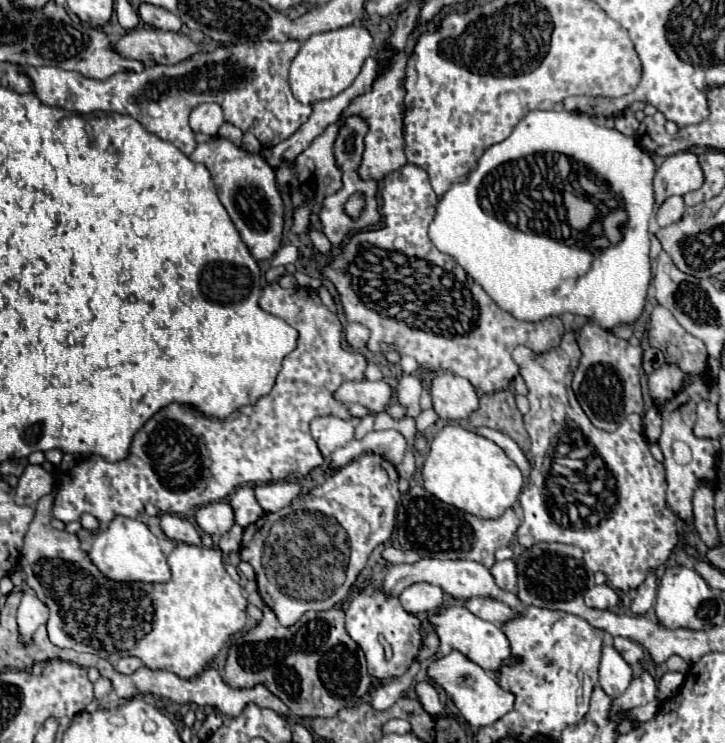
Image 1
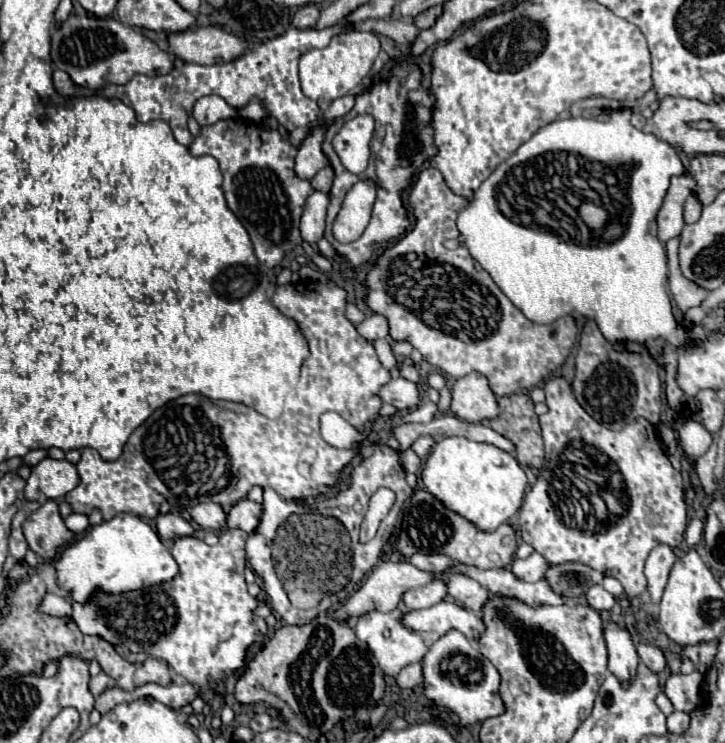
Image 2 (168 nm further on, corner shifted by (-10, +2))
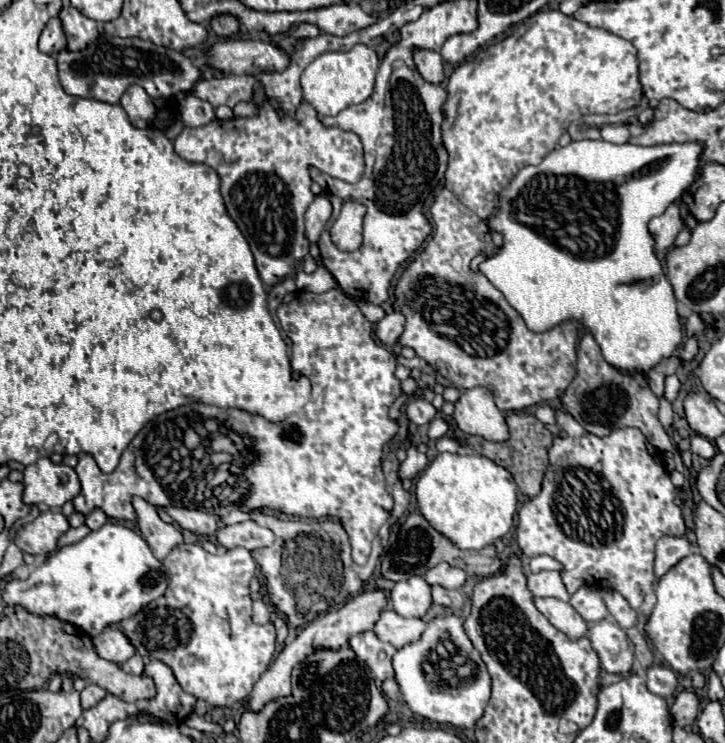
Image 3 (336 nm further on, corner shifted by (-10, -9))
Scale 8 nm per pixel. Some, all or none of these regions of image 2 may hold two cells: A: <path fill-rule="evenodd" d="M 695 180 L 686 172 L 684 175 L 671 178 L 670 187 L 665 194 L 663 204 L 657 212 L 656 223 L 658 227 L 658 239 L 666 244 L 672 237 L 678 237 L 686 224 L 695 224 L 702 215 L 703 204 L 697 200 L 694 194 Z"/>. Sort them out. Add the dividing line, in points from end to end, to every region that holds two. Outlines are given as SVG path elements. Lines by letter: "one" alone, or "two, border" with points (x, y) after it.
A: two, border (693, 194), (684, 201), (683, 219), (685, 224)

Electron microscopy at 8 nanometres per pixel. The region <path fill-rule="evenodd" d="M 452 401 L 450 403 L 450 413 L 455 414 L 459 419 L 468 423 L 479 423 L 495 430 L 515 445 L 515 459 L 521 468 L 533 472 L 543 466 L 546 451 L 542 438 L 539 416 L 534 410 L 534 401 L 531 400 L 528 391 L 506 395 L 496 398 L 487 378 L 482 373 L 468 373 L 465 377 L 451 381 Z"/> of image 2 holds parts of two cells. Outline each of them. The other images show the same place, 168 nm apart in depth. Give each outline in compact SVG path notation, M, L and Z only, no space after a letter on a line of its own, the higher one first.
M468 373L451 381L452 401L450 413L468 423L499 416L498 398L482 373Z
M528 391L498 398L498 408L499 416L492 419L484 419L482 425L486 425L490 429L495 430L515 445L514 456L519 465L521 465L521 468L530 471L529 467L531 467L533 472L537 472L544 464L546 451L544 448L539 416L535 413L534 401L531 400Z

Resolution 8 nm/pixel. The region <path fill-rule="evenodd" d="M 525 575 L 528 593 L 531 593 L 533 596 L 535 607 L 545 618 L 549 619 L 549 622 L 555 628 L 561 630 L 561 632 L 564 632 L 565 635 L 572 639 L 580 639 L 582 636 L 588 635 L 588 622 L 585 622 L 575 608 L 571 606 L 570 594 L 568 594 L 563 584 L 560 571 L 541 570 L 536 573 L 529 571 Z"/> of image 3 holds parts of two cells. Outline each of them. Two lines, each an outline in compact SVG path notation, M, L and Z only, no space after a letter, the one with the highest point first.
M541 570L536 573L529 571L525 575L528 593L533 597L552 597L564 602L570 601L570 594L563 584L560 571Z
M533 597L535 607L549 622L572 639L580 639L588 635L589 625L581 618L570 601L564 602L559 598Z

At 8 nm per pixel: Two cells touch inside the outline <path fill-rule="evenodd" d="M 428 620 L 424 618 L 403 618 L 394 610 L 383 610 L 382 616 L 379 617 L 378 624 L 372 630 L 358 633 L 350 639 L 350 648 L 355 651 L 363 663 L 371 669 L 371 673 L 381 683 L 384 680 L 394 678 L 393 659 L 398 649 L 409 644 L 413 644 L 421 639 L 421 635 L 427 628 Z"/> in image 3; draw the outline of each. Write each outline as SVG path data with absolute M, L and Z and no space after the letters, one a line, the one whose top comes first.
M383 610L378 624L373 631L383 641L393 645L397 649L413 644L421 639L421 635L427 628L428 620L424 618L403 618L394 610Z
M373 629L353 636L350 639L350 648L363 663L367 663L367 667L379 683L395 679L393 659L398 649L381 640Z

